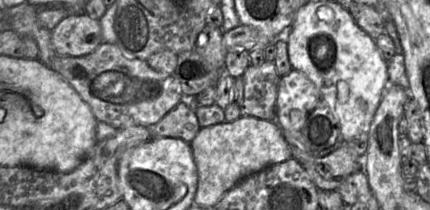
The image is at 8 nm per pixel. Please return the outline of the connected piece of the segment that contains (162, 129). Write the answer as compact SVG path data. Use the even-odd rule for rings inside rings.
M179 102L156 124L148 126L150 138L179 138L190 143L201 129L195 111Z

